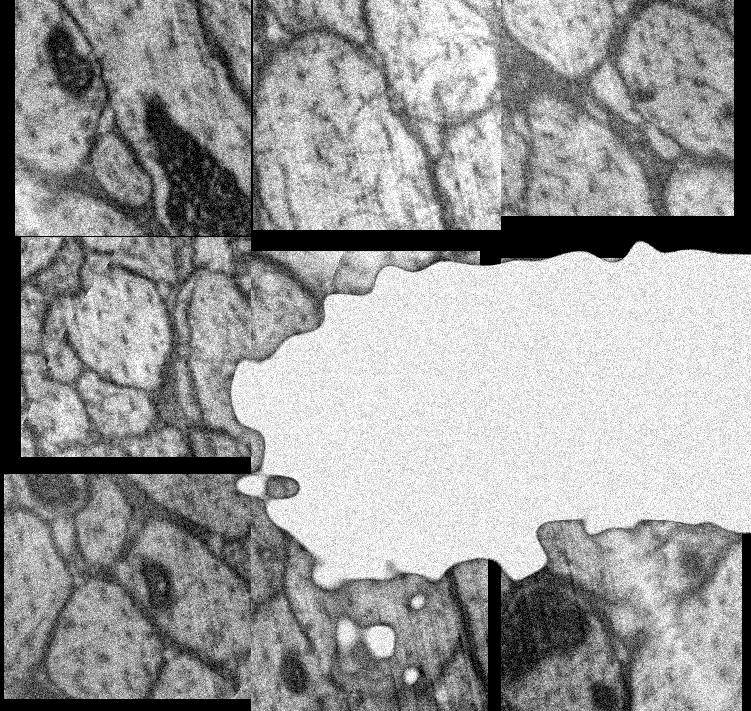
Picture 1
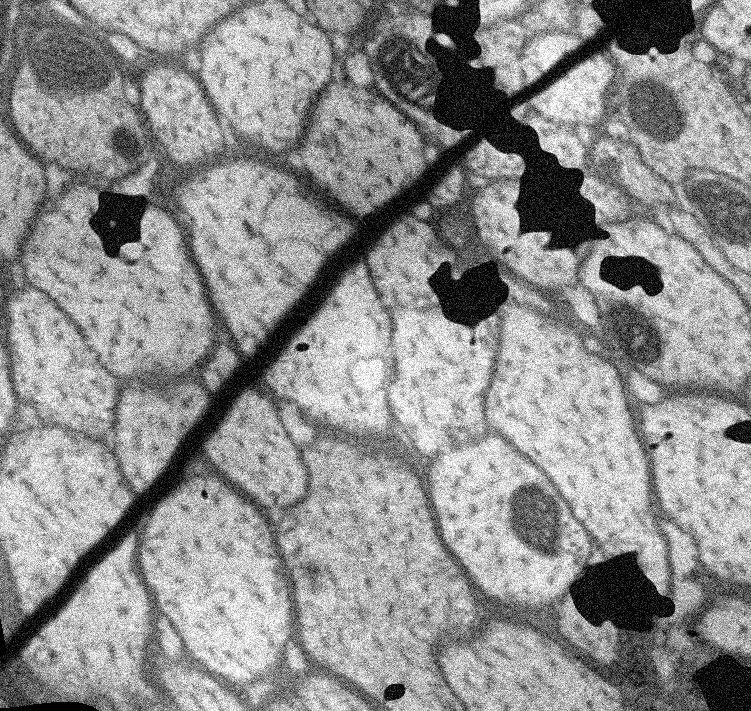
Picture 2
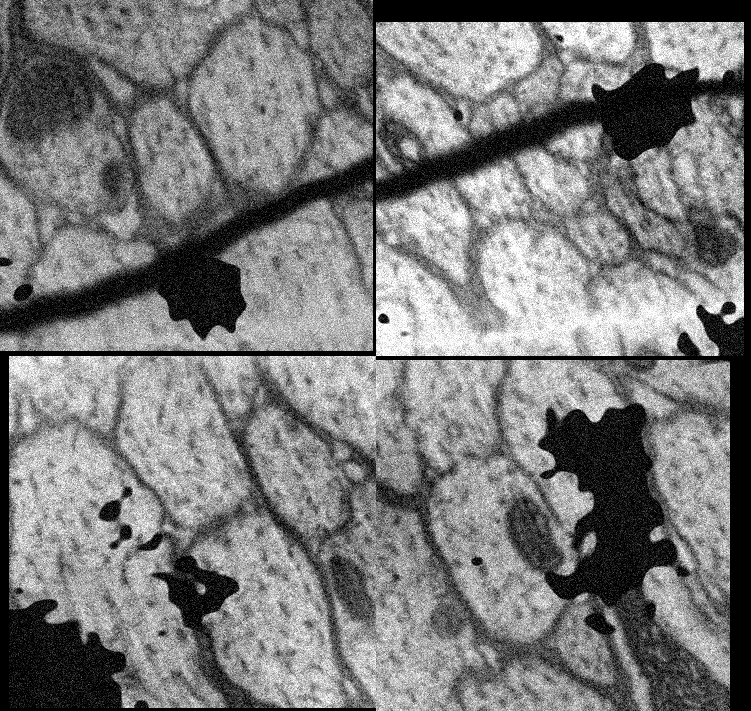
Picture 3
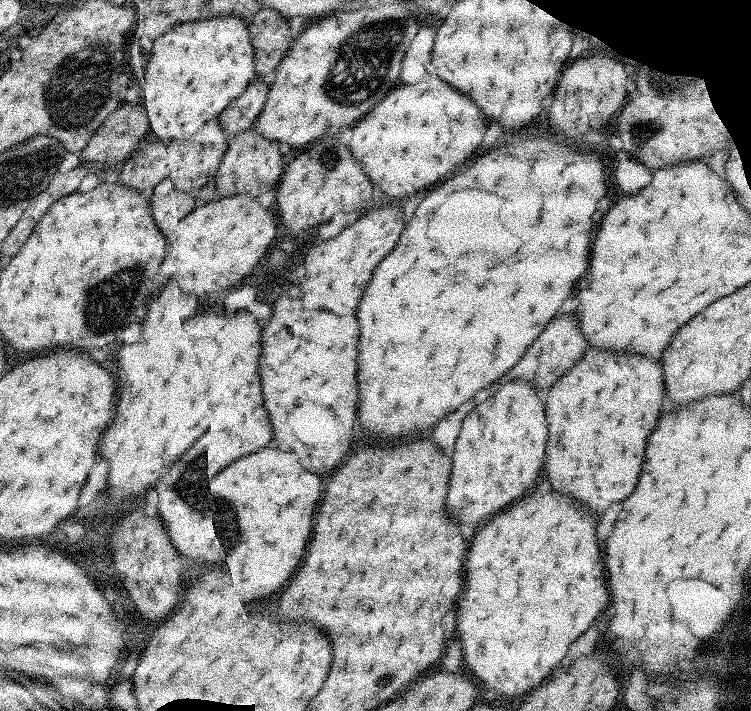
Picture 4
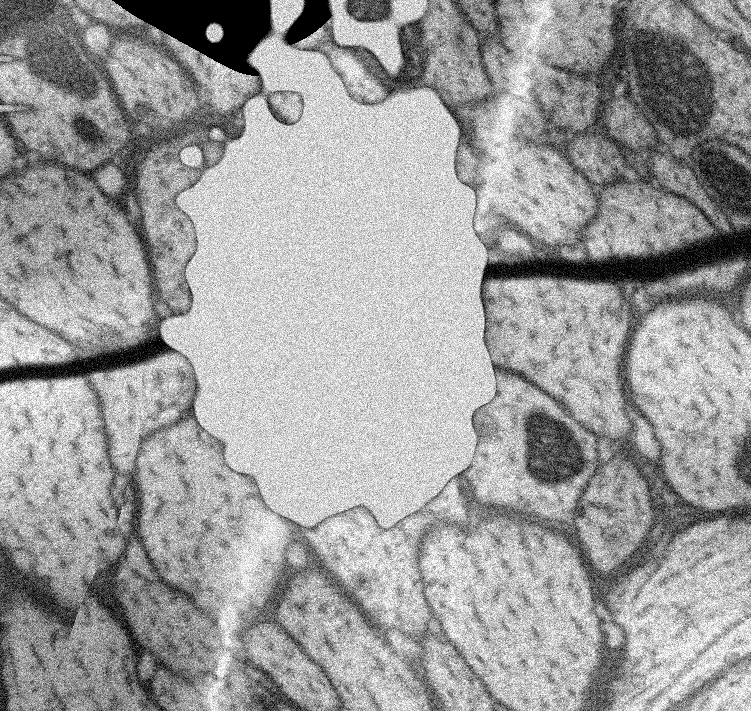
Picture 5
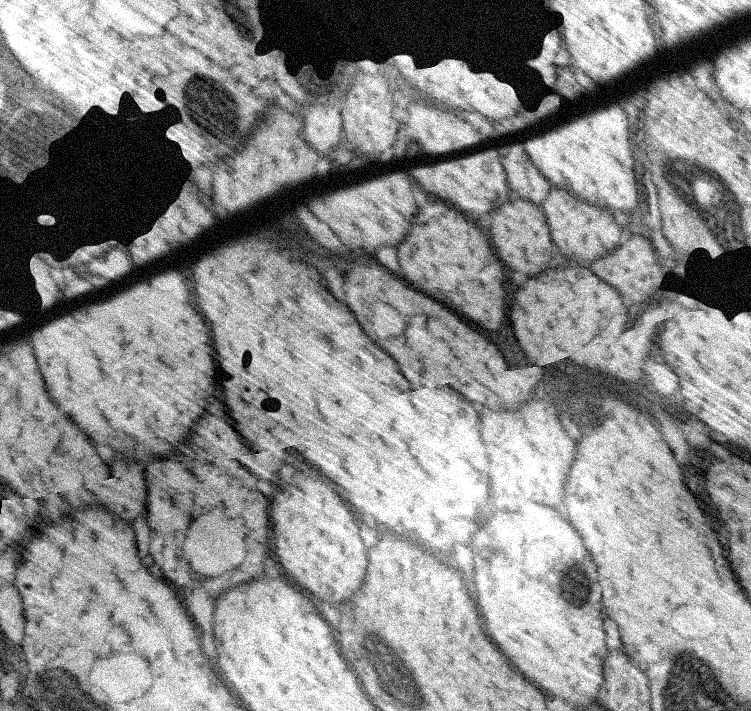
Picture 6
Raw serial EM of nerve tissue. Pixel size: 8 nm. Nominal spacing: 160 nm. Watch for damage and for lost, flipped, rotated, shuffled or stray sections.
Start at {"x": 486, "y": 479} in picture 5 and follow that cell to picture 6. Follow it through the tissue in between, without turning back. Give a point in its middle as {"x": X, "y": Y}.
{"x": 550, "y": 624}

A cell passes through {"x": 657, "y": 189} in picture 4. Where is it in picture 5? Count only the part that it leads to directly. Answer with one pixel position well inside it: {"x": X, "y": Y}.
{"x": 55, "y": 247}

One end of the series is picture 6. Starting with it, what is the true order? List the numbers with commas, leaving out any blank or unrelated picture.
6, 1, 3, 2, 4, 5

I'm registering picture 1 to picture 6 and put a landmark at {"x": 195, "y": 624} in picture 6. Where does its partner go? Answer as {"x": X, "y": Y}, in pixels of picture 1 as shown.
{"x": 433, "y": 182}

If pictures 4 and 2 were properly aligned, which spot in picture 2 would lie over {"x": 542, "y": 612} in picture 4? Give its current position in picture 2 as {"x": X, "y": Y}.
{"x": 192, "y": 570}

